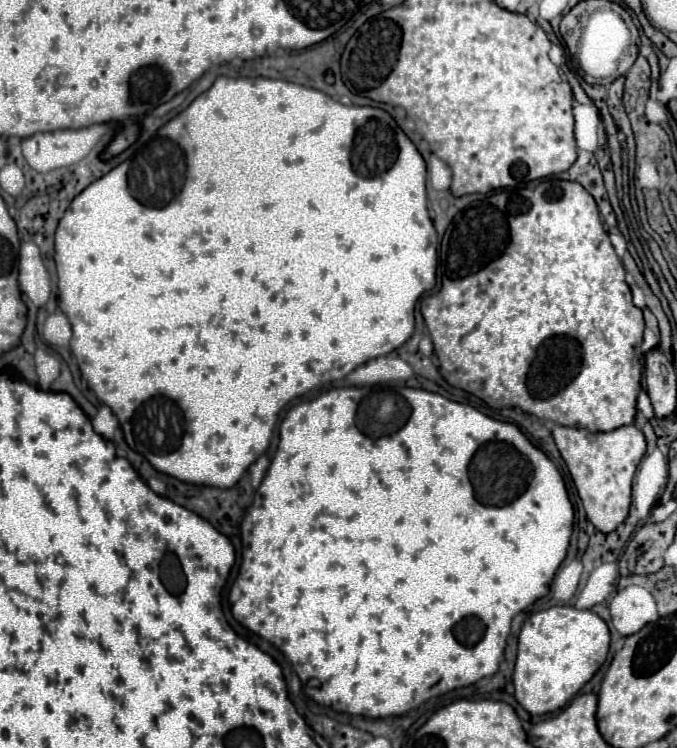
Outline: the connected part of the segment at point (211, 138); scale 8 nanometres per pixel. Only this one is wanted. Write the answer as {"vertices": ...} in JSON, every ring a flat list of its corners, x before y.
{"vertices":[[218,76,214,80,214,84,208,88,208,92,200,94,184,112,180,112,156,132,156,136,146,144,146,158,138,156,138,160,124,160,122,164,112,168,108,174,104,174,102,178,98,178,90,186,86,186,74,198,74,202,70,204,70,208,66,210,64,218,60,220,60,224,56,228,54,247,54,262,56,270,58,270,57,303,59,309,70,318,72,327,70,350,74,354,74,358,78,358,80,372,86,378,92,392,98,396,98,400,102,404,106,404,116,414,122,430,126,430,126,434,124,434,126,444,130,444,132,450,142,454,158,472,174,476,182,482,190,482,190,484,198,484,198,486,214,486,214,488,232,488,242,478,242,474,248,470,248,466,252,462,256,462,256,458,268,450,270,440,272,440,272,430,279,420,278,416,293,399,306,394,308,390,312,390,320,384,326,384,332,380,342,380,354,368,368,362,370,358,378,358,382,354,390,354,392,350,400,348,414,332,416,300,426,290,432,290,436,286,436,266,438,266,438,234,436,234,436,228,428,216,428,200,426,200,426,162,420,156,420,152,416,150,416,146,412,144,412,140,394,122,394,118,382,108,344,106,320,90,306,88,306,86,300,86,294,82,286,82,286,80,270,80,270,78]]}

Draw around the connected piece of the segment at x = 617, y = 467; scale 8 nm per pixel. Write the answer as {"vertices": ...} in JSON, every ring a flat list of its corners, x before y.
{"vertices":[[634,424,620,426,610,432,592,434,582,428,554,426,552,430,556,446,574,478,576,490,582,498,588,520,604,534,614,532,622,524,630,510,632,478,640,458,646,452,646,438]]}

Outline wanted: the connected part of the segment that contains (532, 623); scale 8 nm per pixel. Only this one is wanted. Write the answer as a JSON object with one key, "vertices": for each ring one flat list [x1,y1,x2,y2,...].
{"vertices":[[552,606,532,614,518,636,518,660,512,676,516,700,524,710,538,716,562,710,606,662,608,648,608,626,592,610]]}

